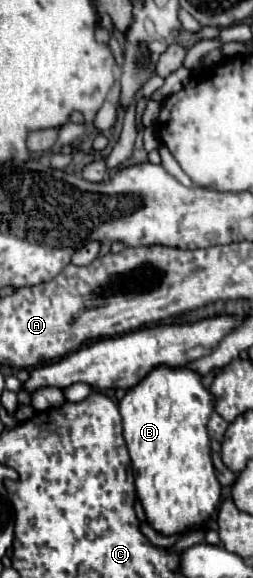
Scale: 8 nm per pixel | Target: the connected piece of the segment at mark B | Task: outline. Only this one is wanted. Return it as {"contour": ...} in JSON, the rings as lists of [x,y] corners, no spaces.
{"contour":[[[157,367],[137,387],[127,391],[119,403],[119,411],[123,417],[123,437],[133,463],[137,497],[143,505],[147,523],[165,537],[205,529],[221,503],[221,485],[209,457],[211,447],[205,429],[213,413],[213,397],[201,385],[201,375],[191,369]]]}

